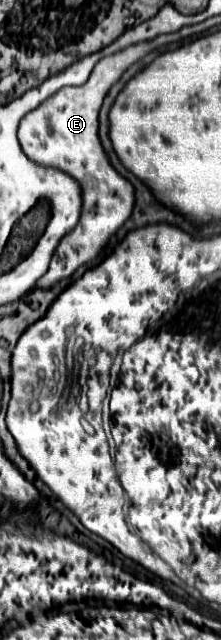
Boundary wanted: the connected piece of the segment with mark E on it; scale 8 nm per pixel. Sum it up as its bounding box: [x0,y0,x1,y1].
[19,31,181,289]

